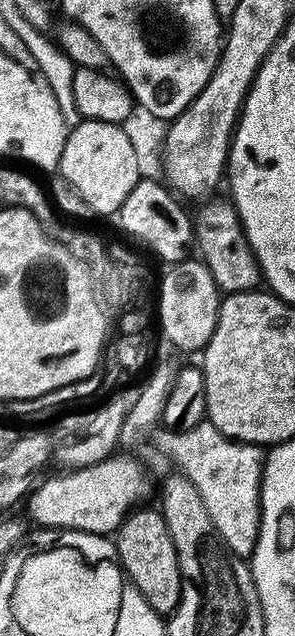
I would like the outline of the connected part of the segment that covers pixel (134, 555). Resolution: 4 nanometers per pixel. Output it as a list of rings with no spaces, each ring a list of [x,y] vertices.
[[[140,506],[130,512],[114,533],[115,553],[119,556],[124,573],[135,589],[149,602],[157,613],[170,614],[175,611],[181,598],[181,570],[173,538],[158,507]]]

